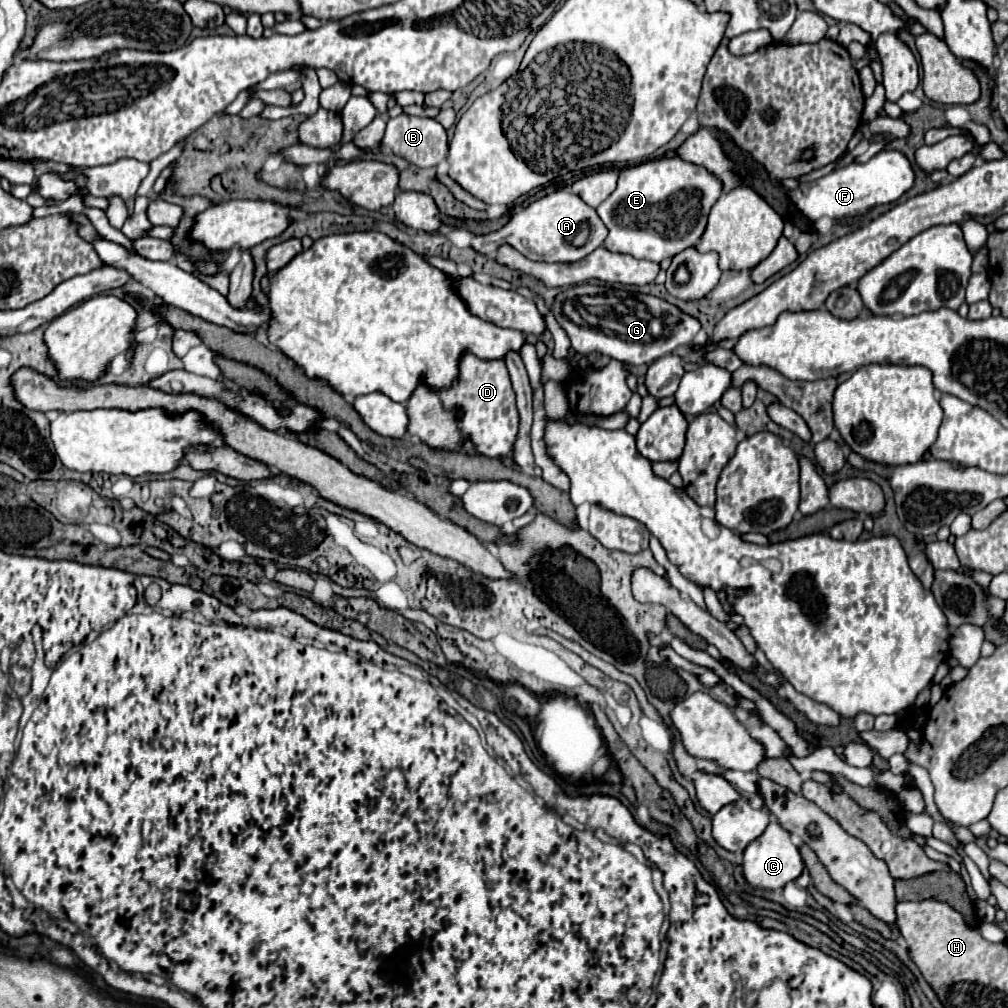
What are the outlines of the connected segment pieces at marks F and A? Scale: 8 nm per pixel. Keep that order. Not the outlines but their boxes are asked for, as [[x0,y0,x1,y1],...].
[[791,151,915,221],[471,189,607,261]]

